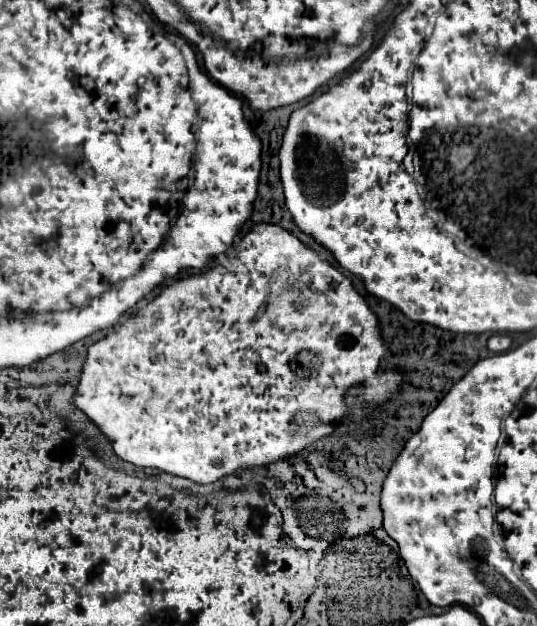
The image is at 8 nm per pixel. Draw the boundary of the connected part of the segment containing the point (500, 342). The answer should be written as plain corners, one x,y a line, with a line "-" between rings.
505,333
493,335
493,337
489,337
489,341
487,341
487,349
489,349
491,353
503,353
503,351
507,351
509,347
511,347
511,337
505,335

